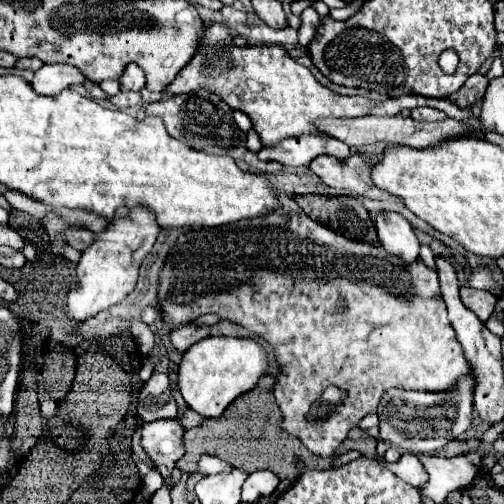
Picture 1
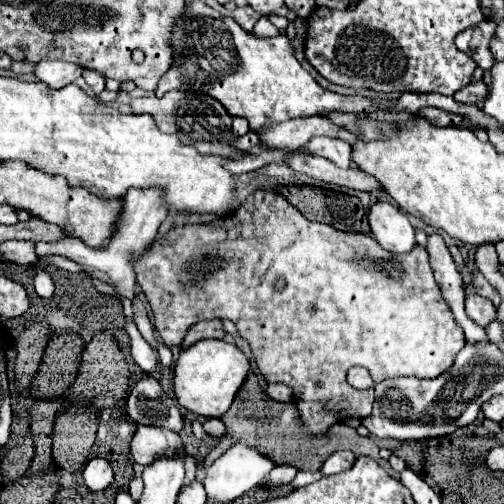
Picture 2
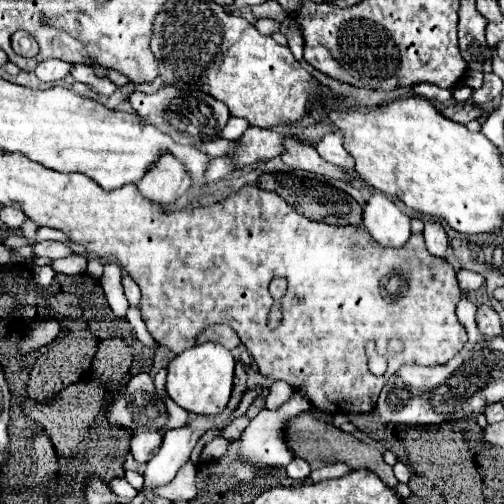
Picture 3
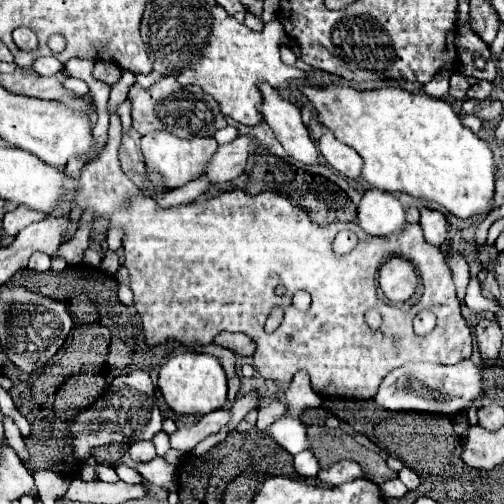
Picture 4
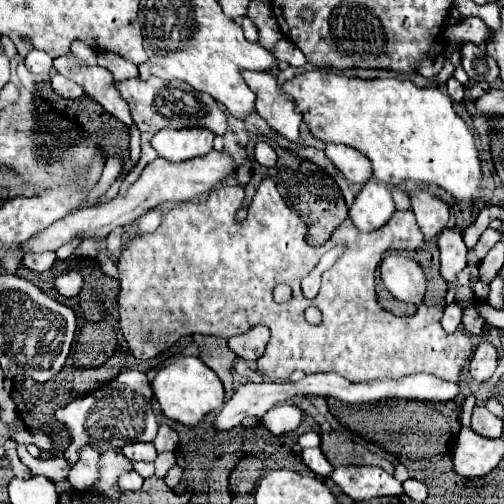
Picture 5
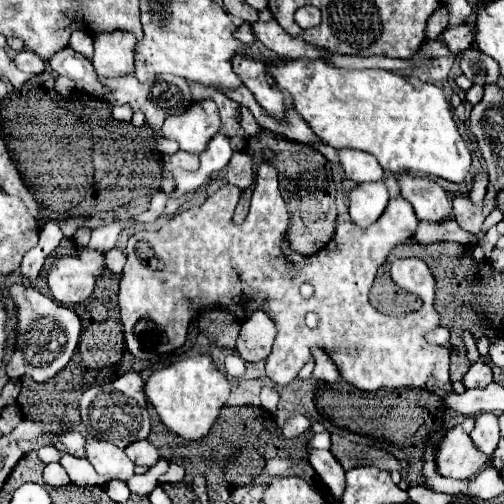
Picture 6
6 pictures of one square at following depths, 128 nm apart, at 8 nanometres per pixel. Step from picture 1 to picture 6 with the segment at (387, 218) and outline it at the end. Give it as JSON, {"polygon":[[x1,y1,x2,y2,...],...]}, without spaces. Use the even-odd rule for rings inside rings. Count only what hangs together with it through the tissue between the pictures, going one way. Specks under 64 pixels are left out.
{"polygon":[[364,182,358,184,348,196,350,218,360,228,368,228,374,224,388,206,388,190,386,184,380,182]]}

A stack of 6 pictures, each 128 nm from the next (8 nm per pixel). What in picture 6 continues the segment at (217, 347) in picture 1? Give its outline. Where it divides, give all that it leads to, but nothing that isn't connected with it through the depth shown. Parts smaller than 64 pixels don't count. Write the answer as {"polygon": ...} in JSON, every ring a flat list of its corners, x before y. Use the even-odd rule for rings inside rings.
{"polygon":[[190,356,156,370,148,378,144,392,168,430,186,440,198,440,208,434,214,420,218,418,220,408,228,400,230,386,224,374,216,370,210,356]]}

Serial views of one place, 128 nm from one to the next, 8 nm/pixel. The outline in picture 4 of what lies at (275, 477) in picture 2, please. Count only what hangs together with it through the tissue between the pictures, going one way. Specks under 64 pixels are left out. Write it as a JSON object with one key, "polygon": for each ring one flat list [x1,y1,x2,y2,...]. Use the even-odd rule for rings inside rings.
{"polygon":[[304,450,300,452,300,456,294,456,294,470,300,474,300,476,306,476,306,478,314,478,320,470,314,454,310,450]]}

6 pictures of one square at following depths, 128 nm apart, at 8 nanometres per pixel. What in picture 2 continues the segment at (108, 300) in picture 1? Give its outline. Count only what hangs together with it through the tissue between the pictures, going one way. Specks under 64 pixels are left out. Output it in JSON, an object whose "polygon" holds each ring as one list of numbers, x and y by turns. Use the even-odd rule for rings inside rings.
{"polygon":[[132,188,122,198,122,210,118,214,114,232,112,232,106,248,92,248,78,238,68,238,68,240,60,240,60,242,36,242,34,246,36,246,36,252,60,252,62,256,68,256,70,260,84,266,86,270,96,270,96,272,106,274,110,278,108,286,118,296,124,296,130,302,134,302,136,298,136,272,134,272,136,258,140,254,144,254,146,248,152,244,166,214,168,214,168,210,164,208,162,196,160,196,160,192,156,192,156,188,148,188,148,190]]}

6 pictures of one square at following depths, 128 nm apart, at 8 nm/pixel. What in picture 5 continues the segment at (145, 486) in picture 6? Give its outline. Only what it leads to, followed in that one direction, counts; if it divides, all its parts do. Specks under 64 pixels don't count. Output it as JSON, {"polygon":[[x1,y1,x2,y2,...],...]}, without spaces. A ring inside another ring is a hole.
{"polygon":[[128,470,128,472,122,472,120,474,120,480,118,480,118,486,122,488,122,490,138,490,138,488,142,488,142,476,138,474,138,472,134,472,134,470]]}

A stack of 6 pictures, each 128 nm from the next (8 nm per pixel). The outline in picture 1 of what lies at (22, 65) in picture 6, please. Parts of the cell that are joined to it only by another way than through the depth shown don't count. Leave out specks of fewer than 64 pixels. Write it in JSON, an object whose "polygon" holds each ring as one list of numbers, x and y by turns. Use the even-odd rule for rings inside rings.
{"polygon":[[44,64,40,70,34,72,34,80,30,82,30,86,36,94,54,96,64,88,84,84,84,80,86,78,76,68,72,68,68,64,54,64,54,66]]}

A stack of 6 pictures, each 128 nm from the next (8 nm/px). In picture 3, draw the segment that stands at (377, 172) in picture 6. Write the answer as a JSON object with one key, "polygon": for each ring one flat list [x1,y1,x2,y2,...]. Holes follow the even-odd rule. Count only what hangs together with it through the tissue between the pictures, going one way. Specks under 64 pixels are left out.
{"polygon":[[332,132,332,134,324,136,324,138,318,142,316,150,318,150,318,154,320,154,326,162,336,164,336,166,340,166,340,168,344,168,344,170,354,170,354,160,352,160,352,156,344,150,344,146,342,146,342,134,340,134,340,132]]}

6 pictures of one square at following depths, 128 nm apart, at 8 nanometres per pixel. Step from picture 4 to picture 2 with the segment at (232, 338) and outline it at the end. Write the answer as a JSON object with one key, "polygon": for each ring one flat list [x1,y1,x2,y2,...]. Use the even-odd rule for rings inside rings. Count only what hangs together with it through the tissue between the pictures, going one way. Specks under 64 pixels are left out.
{"polygon":[[202,320,198,324,194,324,184,340,182,340,182,348,188,348,192,344,196,344,198,340,206,340,206,338,224,338,224,328,220,324,220,320]]}

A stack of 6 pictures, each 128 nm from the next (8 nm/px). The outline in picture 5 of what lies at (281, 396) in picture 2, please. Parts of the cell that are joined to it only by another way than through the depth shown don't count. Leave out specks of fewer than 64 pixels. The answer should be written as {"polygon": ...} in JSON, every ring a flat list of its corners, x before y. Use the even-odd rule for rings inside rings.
{"polygon":[[280,404,262,416,262,424,276,436,296,430,302,420,302,410,294,404]]}

